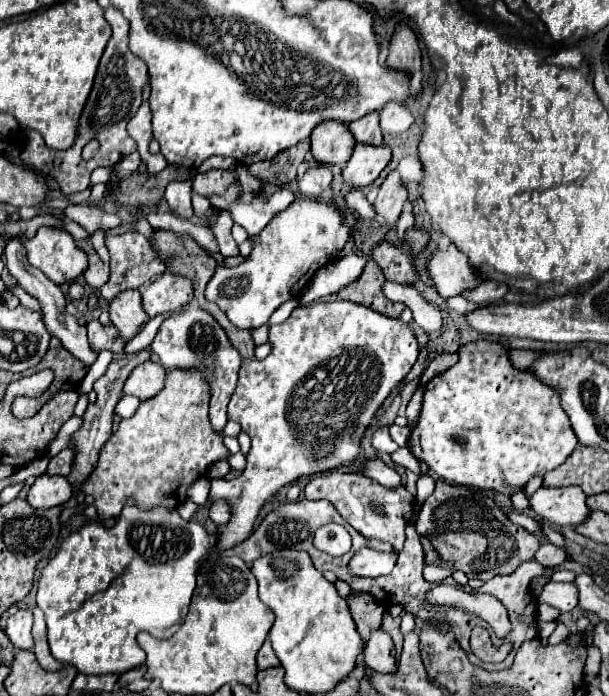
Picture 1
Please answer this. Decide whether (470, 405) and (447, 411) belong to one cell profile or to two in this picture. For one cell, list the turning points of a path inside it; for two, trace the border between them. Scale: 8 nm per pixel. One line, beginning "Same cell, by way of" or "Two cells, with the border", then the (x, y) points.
Same cell, by way of (464, 414)

